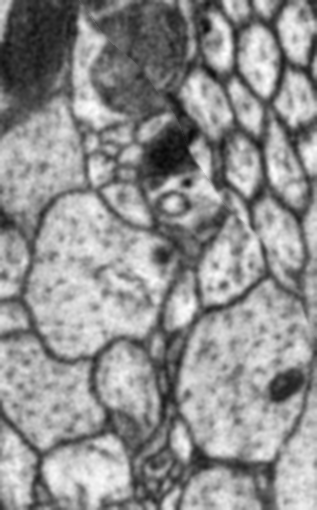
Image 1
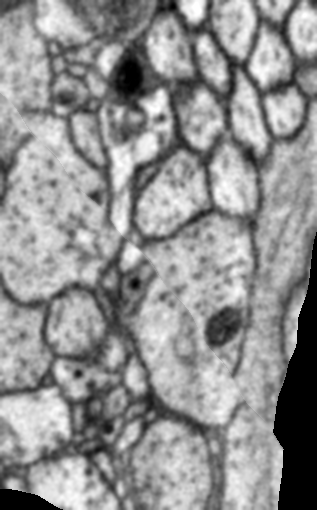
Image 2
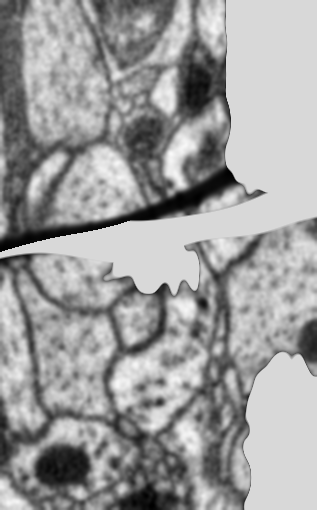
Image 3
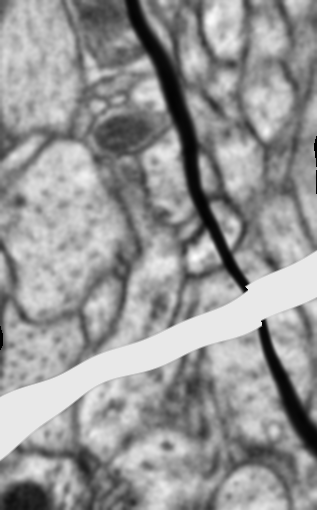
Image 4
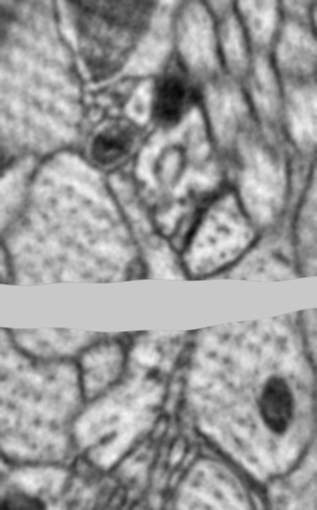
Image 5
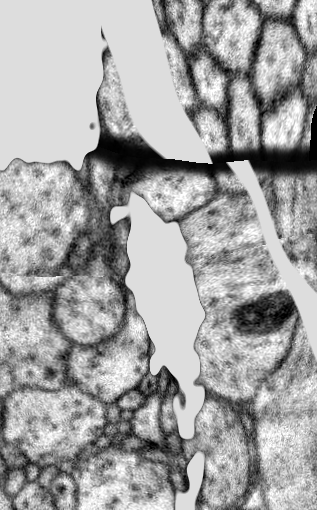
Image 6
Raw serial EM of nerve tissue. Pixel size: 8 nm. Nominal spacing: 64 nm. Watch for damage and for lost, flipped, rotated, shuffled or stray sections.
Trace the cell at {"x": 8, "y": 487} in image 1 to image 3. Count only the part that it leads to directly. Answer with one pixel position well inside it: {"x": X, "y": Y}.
{"x": 12, "y": 360}

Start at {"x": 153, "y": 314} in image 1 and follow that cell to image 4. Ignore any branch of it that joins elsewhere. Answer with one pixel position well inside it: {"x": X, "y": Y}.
{"x": 62, "y": 232}

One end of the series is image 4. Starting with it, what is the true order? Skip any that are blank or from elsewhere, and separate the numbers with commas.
4, 3, 5, 6, 2, 1

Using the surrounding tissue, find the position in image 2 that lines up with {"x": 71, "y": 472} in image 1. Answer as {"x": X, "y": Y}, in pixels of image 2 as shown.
{"x": 13, "y": 423}

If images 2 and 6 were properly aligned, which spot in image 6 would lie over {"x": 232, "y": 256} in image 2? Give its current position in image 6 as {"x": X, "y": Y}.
{"x": 233, "y": 240}

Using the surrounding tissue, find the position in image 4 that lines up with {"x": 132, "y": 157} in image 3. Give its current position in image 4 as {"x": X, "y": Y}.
{"x": 100, "y": 153}

